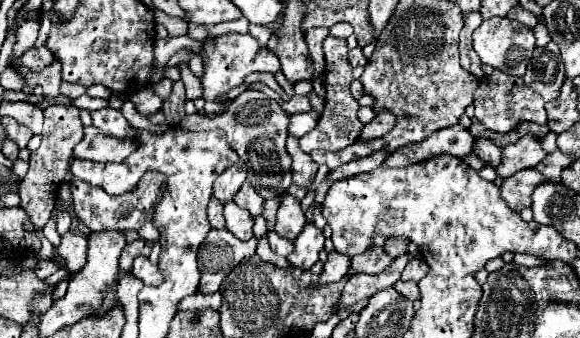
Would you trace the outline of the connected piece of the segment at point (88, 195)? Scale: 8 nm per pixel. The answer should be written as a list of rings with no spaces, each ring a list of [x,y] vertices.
[[[147,173],[141,181],[139,187],[127,195],[109,195],[99,187],[91,187],[89,183],[83,183],[81,179],[71,181],[71,193],[73,193],[73,213],[77,219],[81,219],[91,231],[125,231],[125,229],[135,229],[141,239],[145,241],[157,241],[159,231],[151,223],[151,209],[157,203],[157,195],[163,195],[163,175],[159,173]]]

